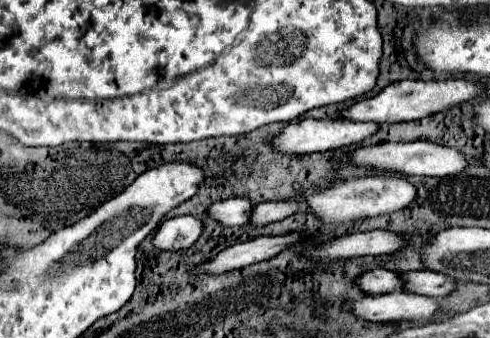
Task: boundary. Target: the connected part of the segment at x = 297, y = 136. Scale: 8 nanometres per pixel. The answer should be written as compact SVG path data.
M304 118L300 122L290 122L280 134L276 134L270 140L270 146L280 150L282 154L292 154L292 156L304 156L312 152L328 152L328 150L338 150L342 146L358 144L364 138L372 136L378 130L378 124L372 122L348 122L348 120L314 120L314 118Z

